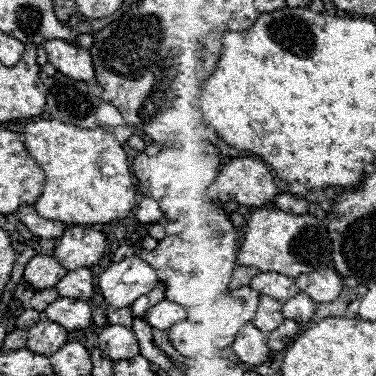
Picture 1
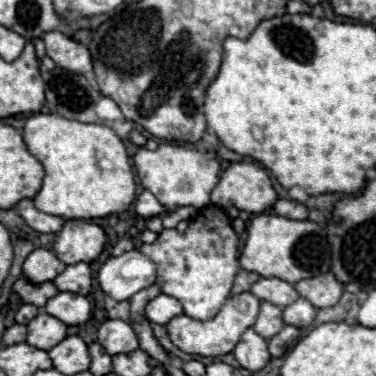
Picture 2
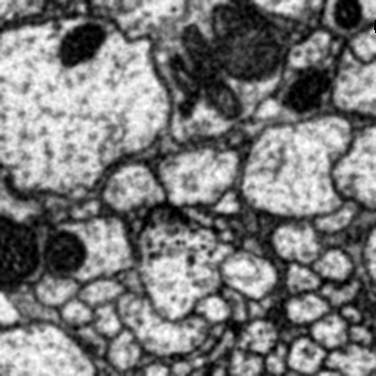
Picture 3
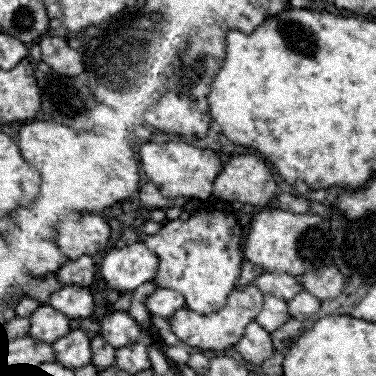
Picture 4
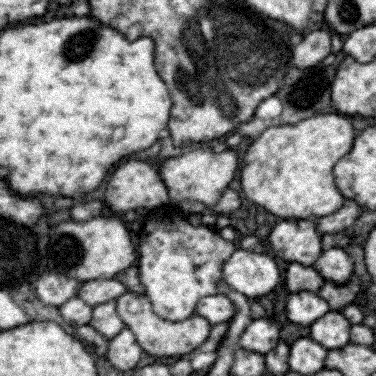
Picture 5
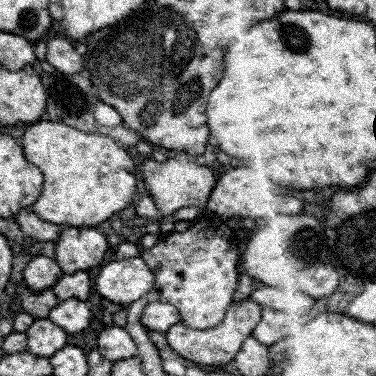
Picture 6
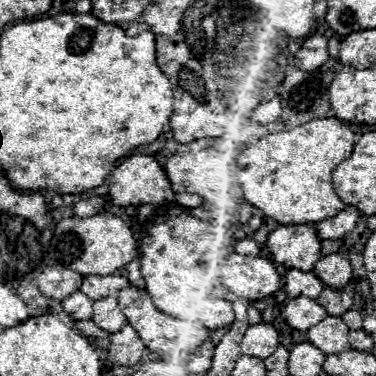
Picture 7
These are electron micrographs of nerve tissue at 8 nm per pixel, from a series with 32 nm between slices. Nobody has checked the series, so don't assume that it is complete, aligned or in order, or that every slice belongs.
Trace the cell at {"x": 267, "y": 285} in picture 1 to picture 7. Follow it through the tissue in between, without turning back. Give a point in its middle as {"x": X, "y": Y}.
{"x": 95, "y": 287}

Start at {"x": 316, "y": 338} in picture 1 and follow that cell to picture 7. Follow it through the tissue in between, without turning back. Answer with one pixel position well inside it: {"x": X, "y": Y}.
{"x": 42, "y": 355}

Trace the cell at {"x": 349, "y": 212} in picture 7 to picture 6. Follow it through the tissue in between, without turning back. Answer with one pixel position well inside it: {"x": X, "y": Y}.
{"x": 38, "y": 229}

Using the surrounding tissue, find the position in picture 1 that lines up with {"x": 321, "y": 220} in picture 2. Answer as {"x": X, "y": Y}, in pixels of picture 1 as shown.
{"x": 320, "y": 214}

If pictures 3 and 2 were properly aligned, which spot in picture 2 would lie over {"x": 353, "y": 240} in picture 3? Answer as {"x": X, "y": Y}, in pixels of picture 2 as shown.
{"x": 22, "y": 240}

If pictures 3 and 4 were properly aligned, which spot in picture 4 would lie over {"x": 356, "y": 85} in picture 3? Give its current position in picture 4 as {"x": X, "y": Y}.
{"x": 15, "y": 92}

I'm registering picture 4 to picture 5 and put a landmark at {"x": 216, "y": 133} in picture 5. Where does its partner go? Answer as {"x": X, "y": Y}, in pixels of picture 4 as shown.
{"x": 162, "y": 126}

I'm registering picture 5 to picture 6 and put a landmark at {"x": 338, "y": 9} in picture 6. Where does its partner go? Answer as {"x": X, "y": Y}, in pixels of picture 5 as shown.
{"x": 36, "y": 17}

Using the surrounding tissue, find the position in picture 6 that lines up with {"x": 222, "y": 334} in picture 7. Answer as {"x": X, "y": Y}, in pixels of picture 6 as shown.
{"x": 152, "y": 337}

